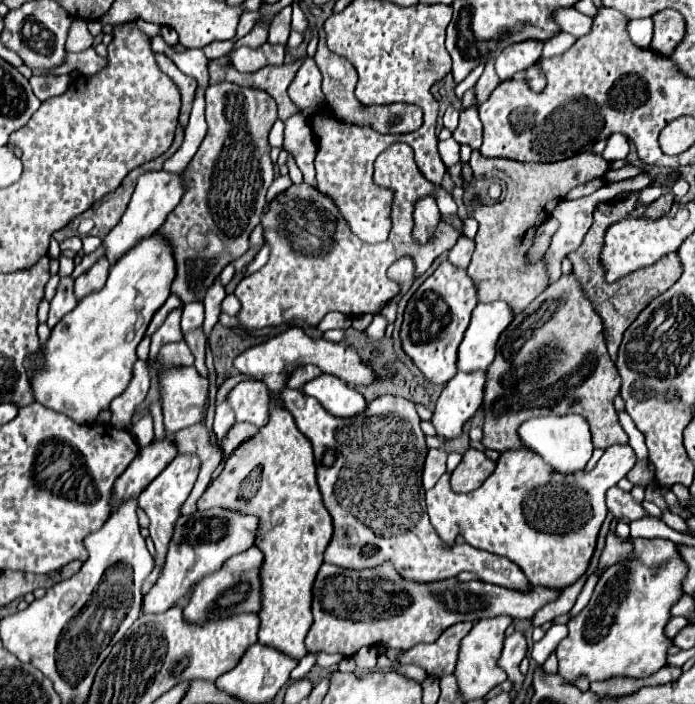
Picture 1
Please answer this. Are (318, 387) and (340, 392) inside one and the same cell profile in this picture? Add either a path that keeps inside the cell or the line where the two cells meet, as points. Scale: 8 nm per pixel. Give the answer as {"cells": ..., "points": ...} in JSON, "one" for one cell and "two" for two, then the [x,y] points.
{"cells":"one","points":[[321,393]]}

